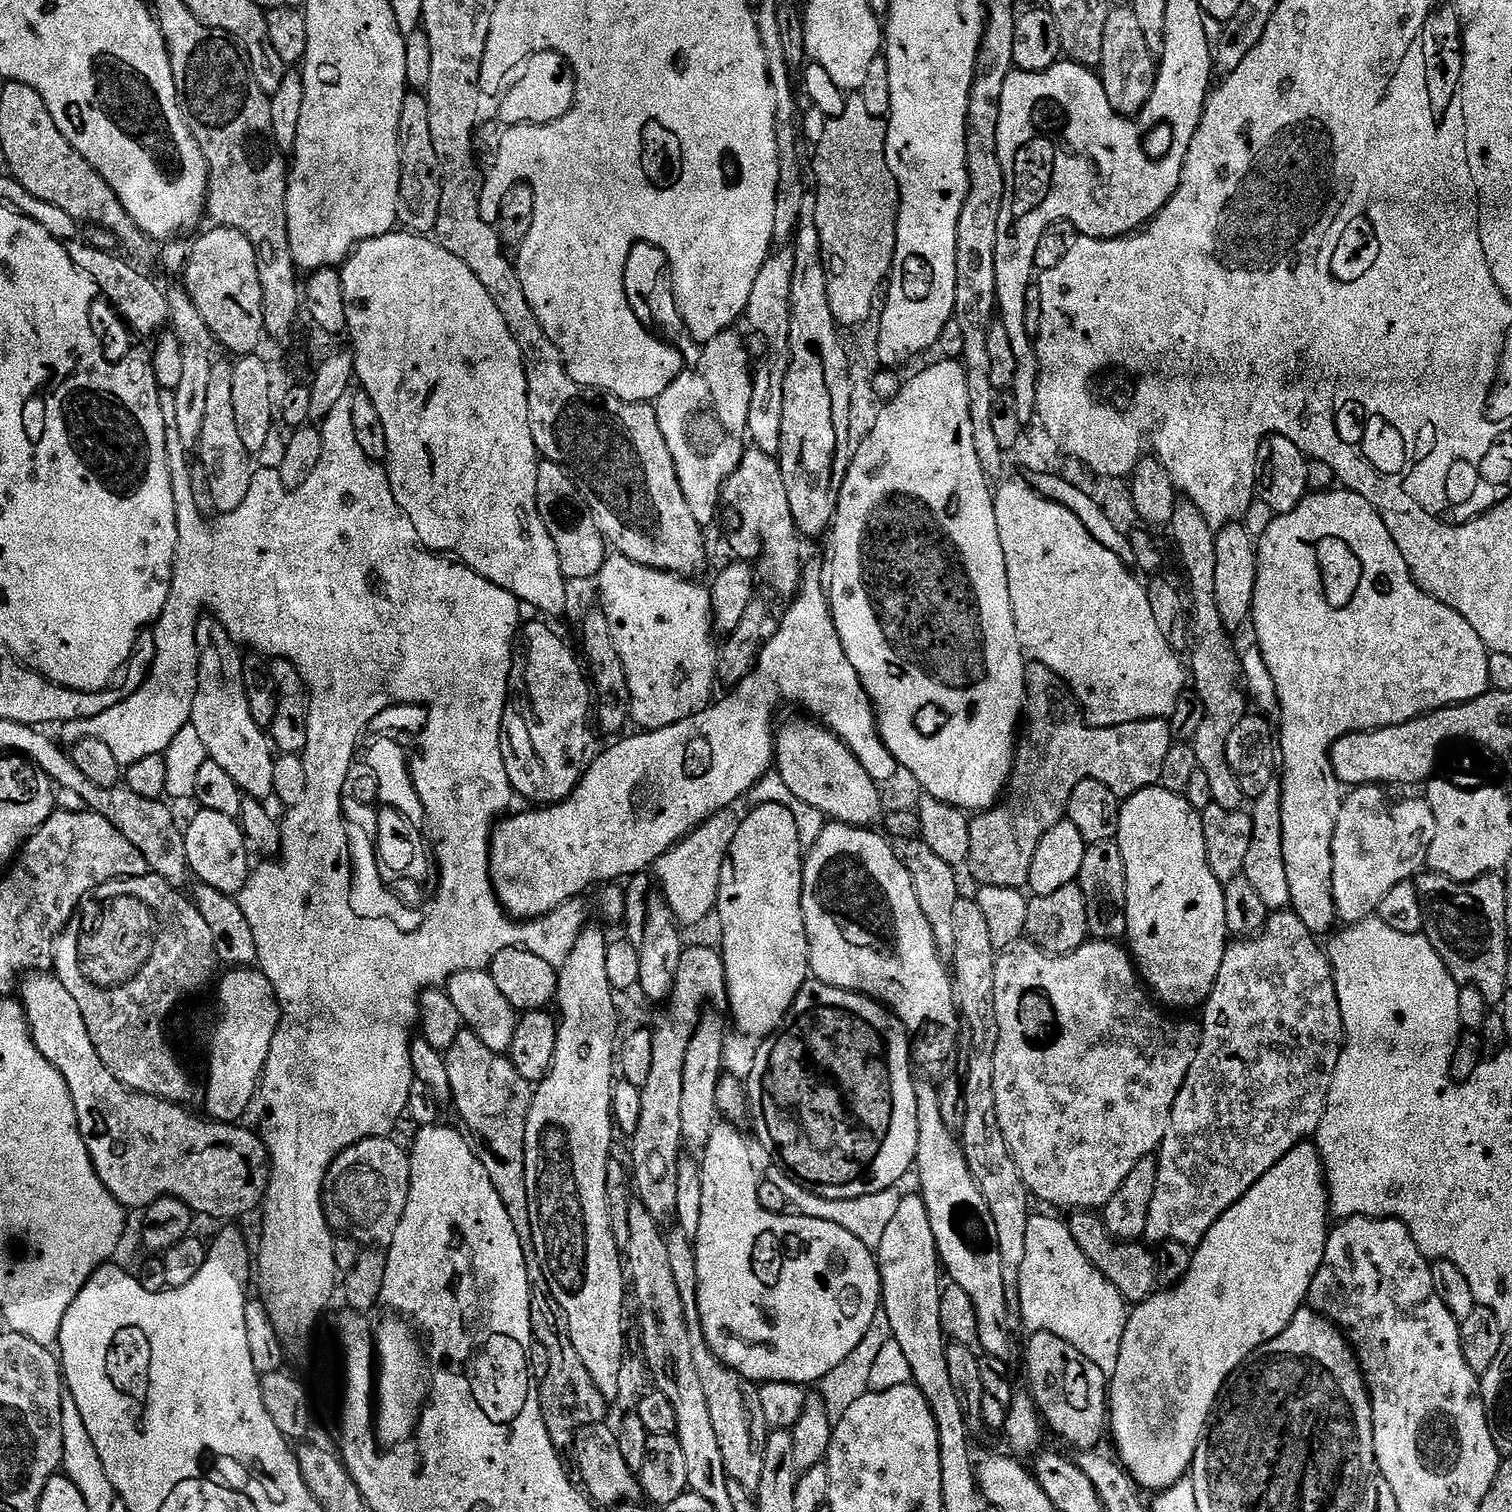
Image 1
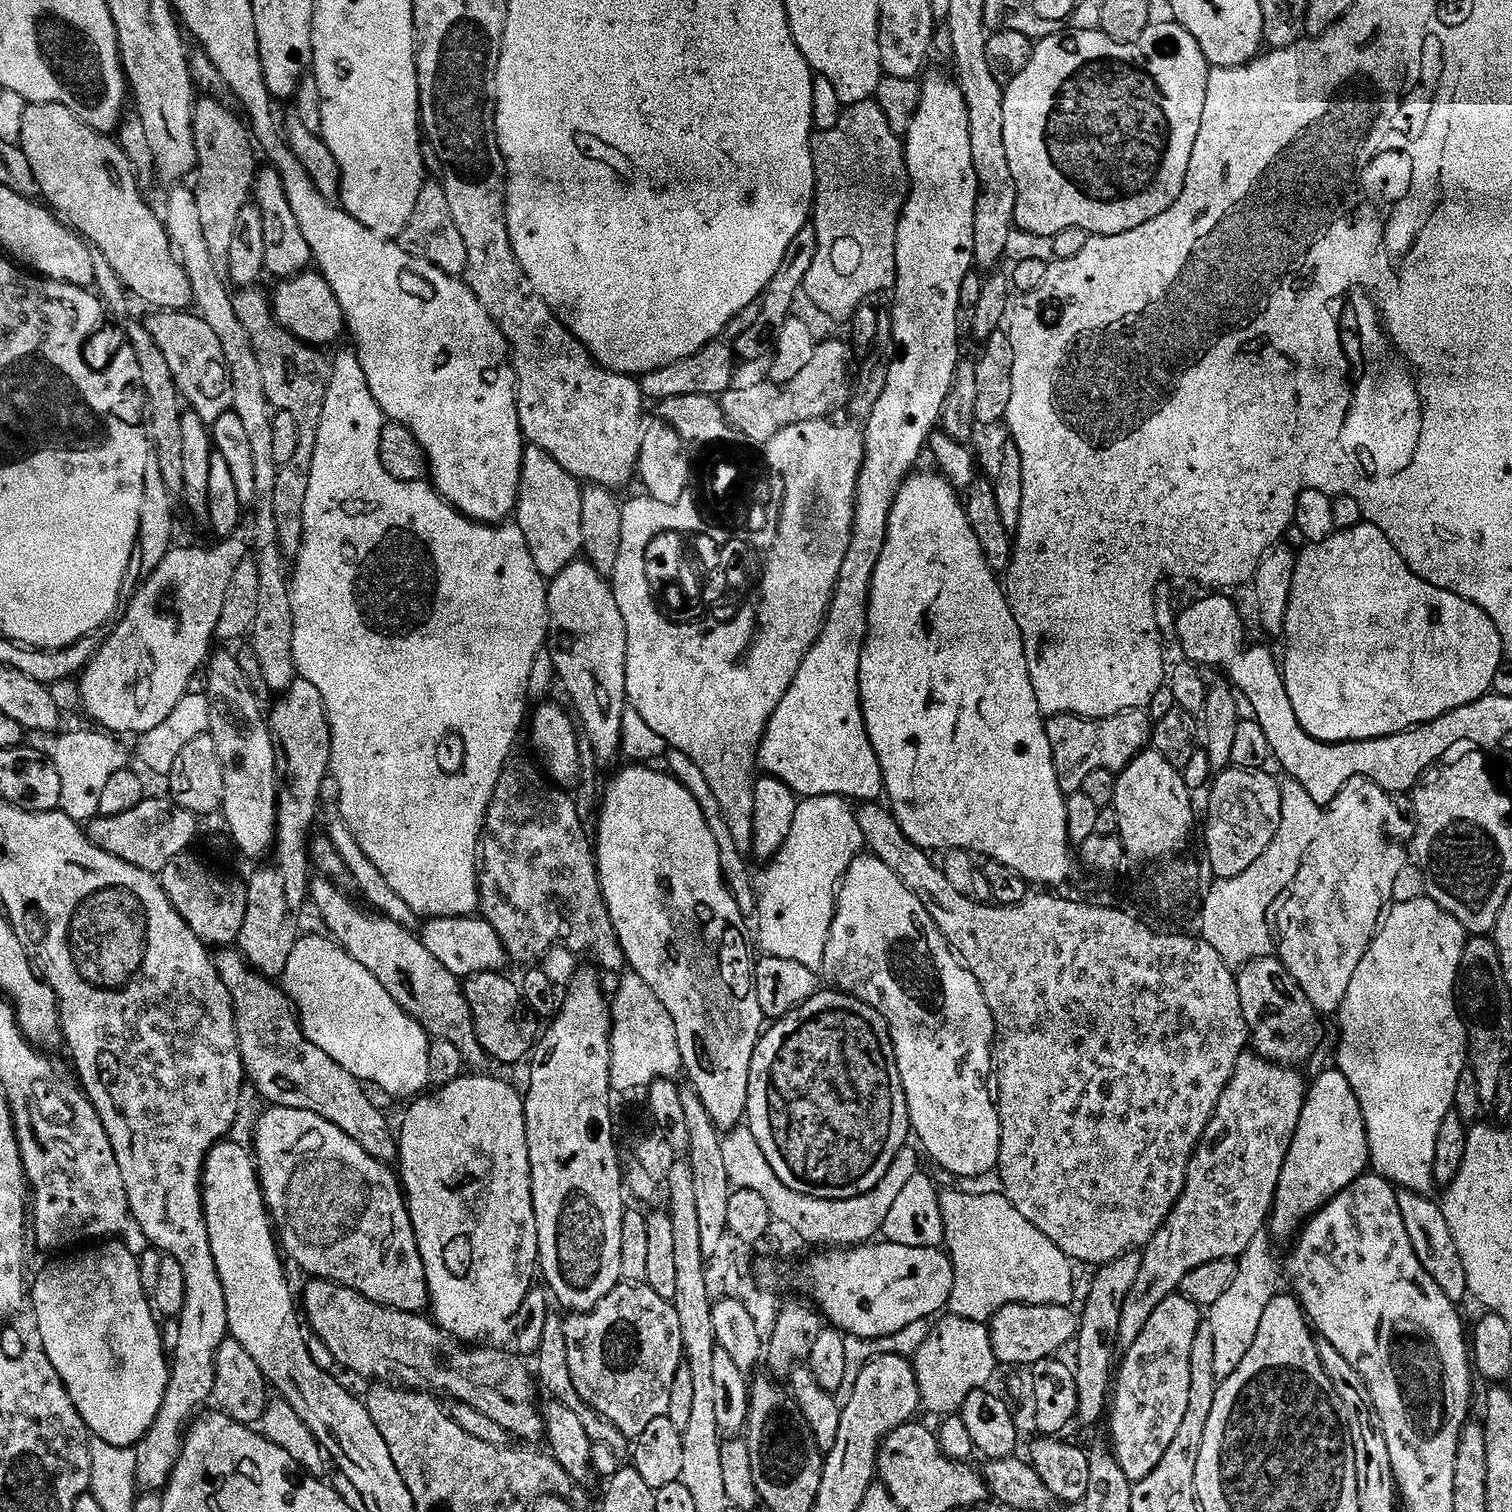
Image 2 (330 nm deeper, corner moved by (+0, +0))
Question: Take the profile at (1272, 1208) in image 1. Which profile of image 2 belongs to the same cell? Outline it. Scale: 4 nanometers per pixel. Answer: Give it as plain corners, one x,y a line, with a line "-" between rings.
1331,1071
1322,1073
1313,1084
1311,1081
1304,1097
1302,1118
1298,1118
1298,1130
1294,1130
1294,1142
1290,1142
1290,1150
1282,1166
1276,1200
1272,1203
1270,1217
1271,1235
1277,1241
1288,1239
1291,1241
1339,1192
1349,1188
1359,1176
1365,1175
1370,1164
1368,1135
1366,1122
1362,1118
1362,1106
1358,1106
1358,1098
1354,1098
1354,1090
1350,1090
1350,1082
1346,1082
1340,1071

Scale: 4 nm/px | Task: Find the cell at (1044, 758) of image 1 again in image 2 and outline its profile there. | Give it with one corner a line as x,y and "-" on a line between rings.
1135,708
1134,710
1130,710
1129,712
1119,712
1118,714
1114,714
1113,716
1109,716
1107,720
1088,720
1083,716
1066,714
1051,717
1051,719
1047,721
1048,737
1050,738
1050,750
1052,751
1052,757
1054,758
1054,770
1058,774
1058,786
1064,792
1064,794
1066,796
1069,796
1076,792
1079,792
1082,786
1082,782
1086,782
1086,774
1094,774
1094,770
1102,770
1103,768
1105,768
1106,770
1110,770
1111,772
1115,772
1117,774
1123,772
1126,765
1131,762
1131,760
1135,756
1139,756
1141,752
1145,751
1145,749
1149,747
1152,738
1154,720
1153,717
1148,717
1148,714
1149,713
1143,708

